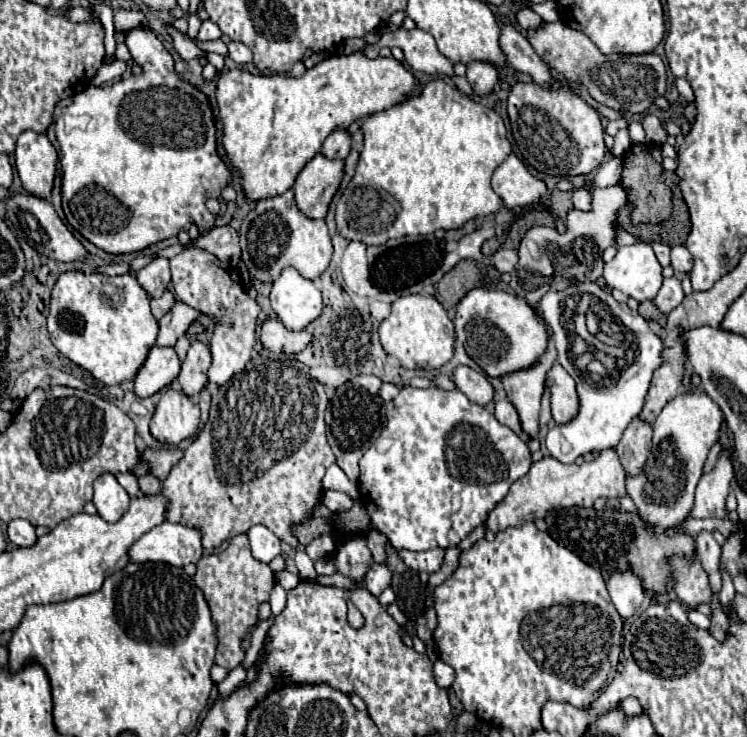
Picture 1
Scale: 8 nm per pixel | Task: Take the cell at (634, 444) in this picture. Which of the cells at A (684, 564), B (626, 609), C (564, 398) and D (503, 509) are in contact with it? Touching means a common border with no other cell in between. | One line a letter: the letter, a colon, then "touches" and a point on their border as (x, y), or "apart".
A: apart
B: apart
C: apart
D: touches (620, 462)

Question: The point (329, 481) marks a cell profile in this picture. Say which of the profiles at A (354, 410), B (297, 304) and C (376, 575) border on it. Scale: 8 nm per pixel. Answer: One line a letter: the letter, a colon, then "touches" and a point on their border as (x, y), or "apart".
A: touches (345, 474)
B: apart
C: apart

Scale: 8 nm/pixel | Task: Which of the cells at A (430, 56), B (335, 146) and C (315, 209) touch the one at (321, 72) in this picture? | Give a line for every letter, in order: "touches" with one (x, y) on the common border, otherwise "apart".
A: touches (368, 56)
B: touches (327, 136)
C: touches (301, 168)

